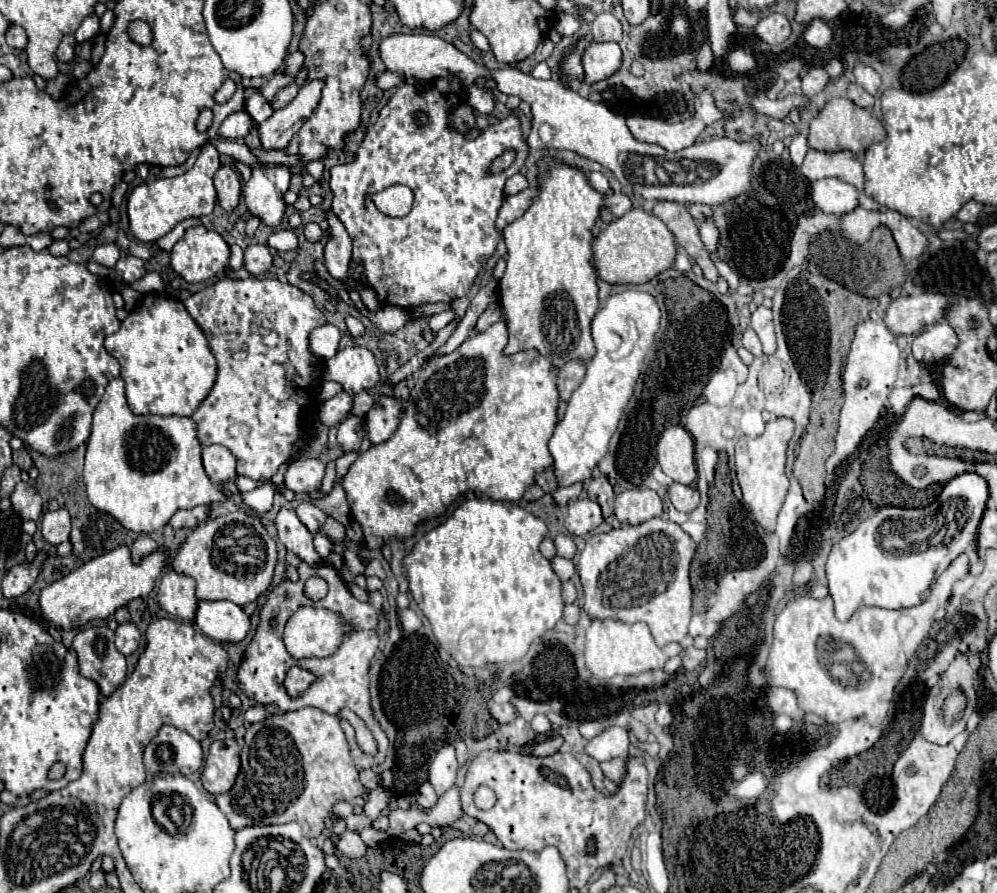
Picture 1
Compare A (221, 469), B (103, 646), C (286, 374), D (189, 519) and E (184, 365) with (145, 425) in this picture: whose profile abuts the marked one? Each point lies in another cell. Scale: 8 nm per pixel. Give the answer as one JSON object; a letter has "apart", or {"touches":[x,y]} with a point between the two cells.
{"A":{"touches":[205,469]},"B":"apart","C":{"touches":[195,431]},"D":{"touches":[186,509]},"E":{"touches":[146,414]}}

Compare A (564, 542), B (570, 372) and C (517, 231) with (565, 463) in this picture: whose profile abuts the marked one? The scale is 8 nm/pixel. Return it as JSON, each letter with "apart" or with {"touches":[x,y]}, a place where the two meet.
{"A":"apart","B":{"touches":[579,383]},"C":{"touches":[591,335]}}

